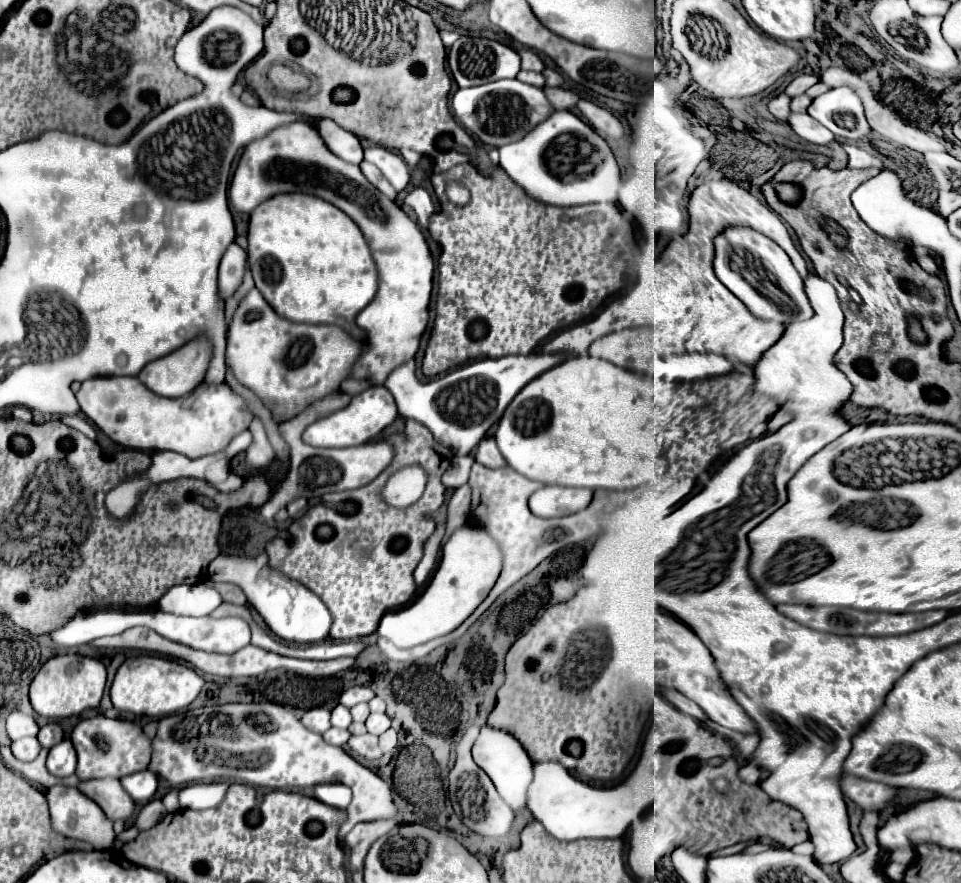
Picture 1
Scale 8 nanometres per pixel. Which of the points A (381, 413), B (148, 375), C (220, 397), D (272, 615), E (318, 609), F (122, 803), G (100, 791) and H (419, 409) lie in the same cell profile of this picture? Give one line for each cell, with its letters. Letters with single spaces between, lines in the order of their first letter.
A
B
C
D E
F G
H

